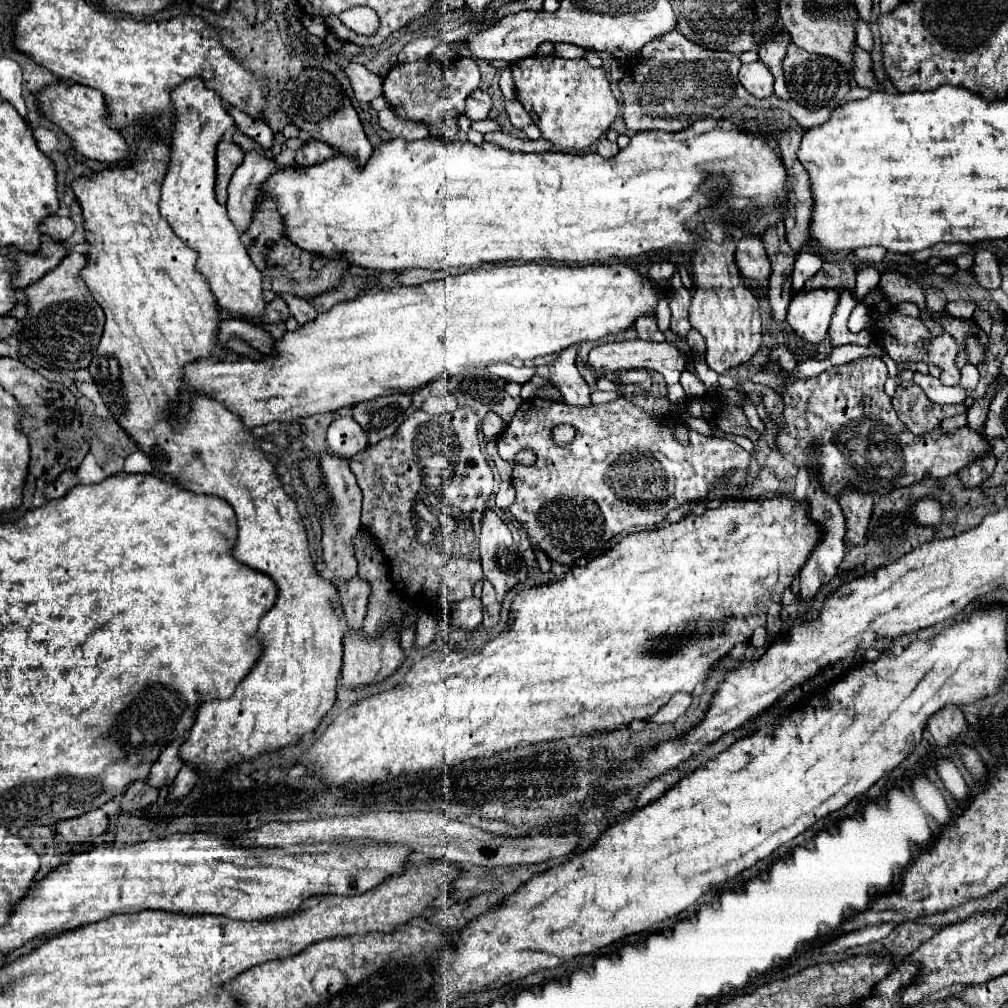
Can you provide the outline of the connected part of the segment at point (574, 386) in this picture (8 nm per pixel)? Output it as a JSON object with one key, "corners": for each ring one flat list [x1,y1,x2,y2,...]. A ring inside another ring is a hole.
{"corners":[[567,348,559,352,557,358,547,364,545,374,539,374,539,376,545,380,545,384,559,388,567,404,589,406,591,390,575,366,575,354,577,354,577,348]]}

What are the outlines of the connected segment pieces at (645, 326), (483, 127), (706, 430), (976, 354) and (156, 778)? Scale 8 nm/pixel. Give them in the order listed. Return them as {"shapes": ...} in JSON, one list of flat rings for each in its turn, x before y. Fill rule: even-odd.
{"shapes":[[[641,318,639,322,635,322,637,332,643,334,643,336,663,336,663,332,661,332,655,324,651,324,651,322,647,322,647,320,649,320,649,318]],[[487,118,487,120,481,120,481,122,473,122,473,130,487,134,487,132,501,132,501,126,495,120]],[[687,418,685,422,687,422,687,426,689,426,689,428,697,430,699,434,709,436,709,438,715,438,715,432,713,432,713,430,711,430,711,426,707,424,707,420,703,420,703,418]],[[969,336,969,338,967,338,967,354,969,354,969,362,975,364,975,366,981,362,981,358,983,358,983,354,985,354,985,350,981,348,981,344,977,342,975,336]],[[185,736,181,740,175,740,171,742,163,752,161,756,157,758,157,762,153,764,151,768,151,774,149,774,149,784,155,786,155,788,161,788,165,784,171,784,179,772,179,768,183,766,183,760,179,756,179,748,183,744]]]}

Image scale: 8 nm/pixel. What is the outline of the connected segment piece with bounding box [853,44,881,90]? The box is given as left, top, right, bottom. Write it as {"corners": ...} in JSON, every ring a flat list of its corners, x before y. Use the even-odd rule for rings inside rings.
{"corners":[[855,44,855,48,853,48,853,62,855,62,855,68,853,68,855,84,867,86,871,90,881,90,879,82,875,82,873,72,871,72,871,58,859,44]]}

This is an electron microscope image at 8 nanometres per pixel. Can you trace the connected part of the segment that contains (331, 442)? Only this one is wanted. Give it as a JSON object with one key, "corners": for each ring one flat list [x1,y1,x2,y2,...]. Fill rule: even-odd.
{"corners":[[347,414,337,416,333,424,327,430,327,450,335,452,335,456,343,456,349,460,349,456,355,456,367,446,367,434,355,420]]}

